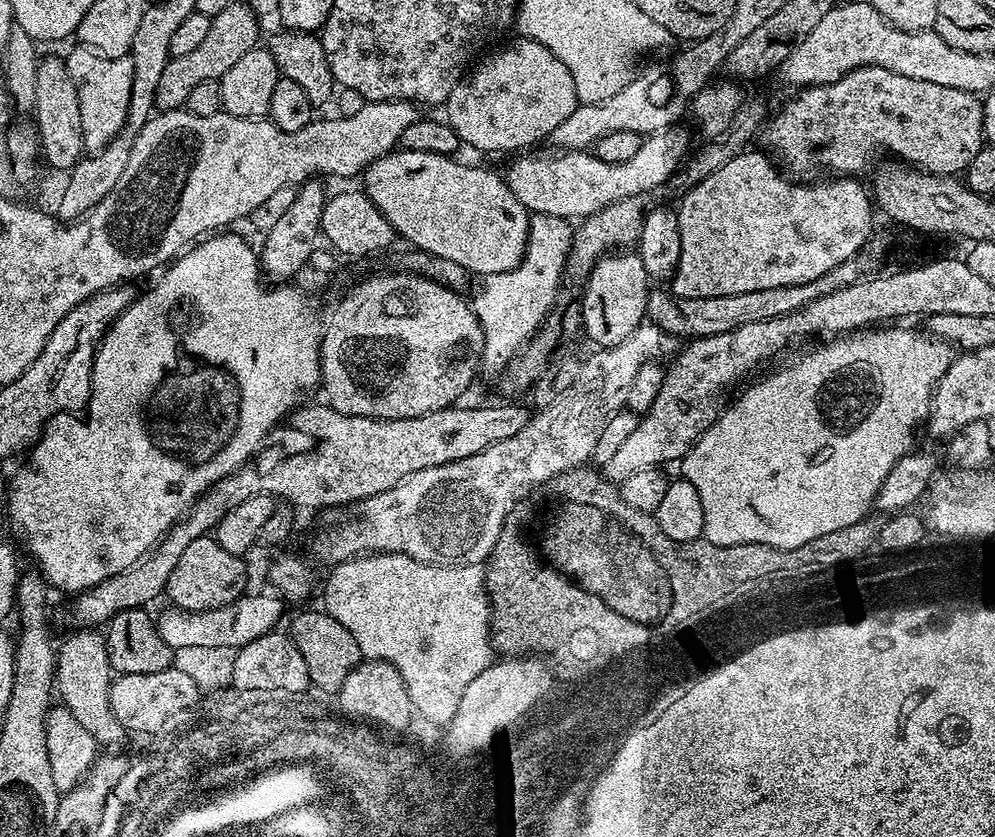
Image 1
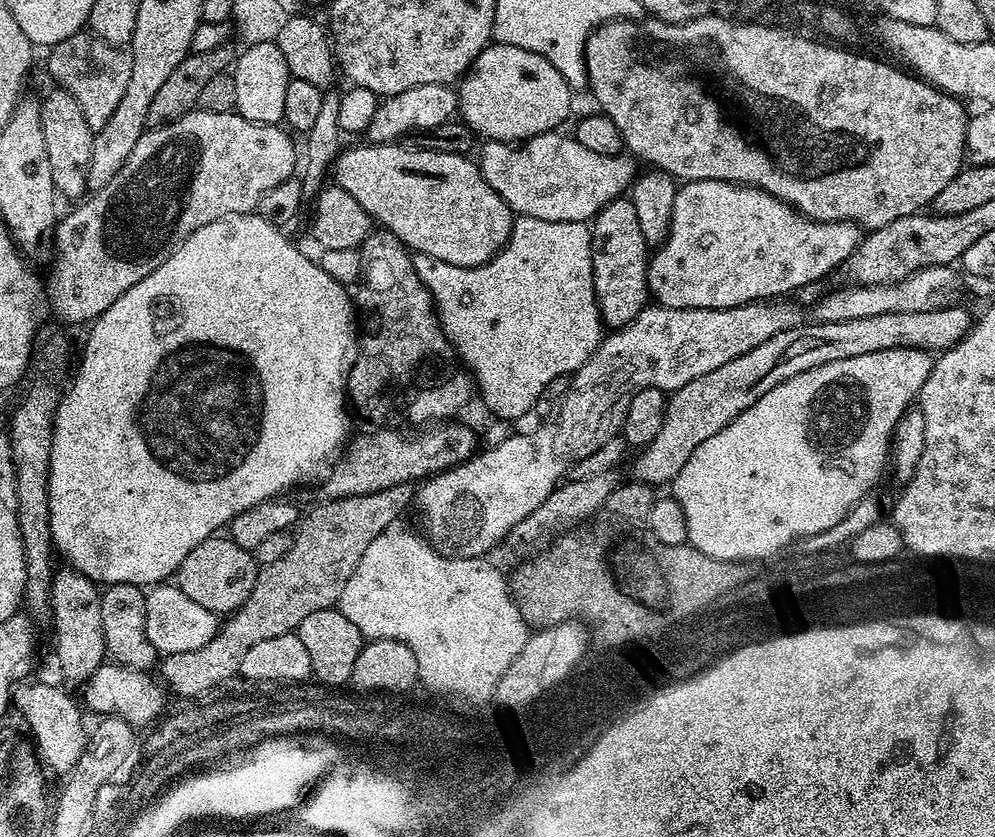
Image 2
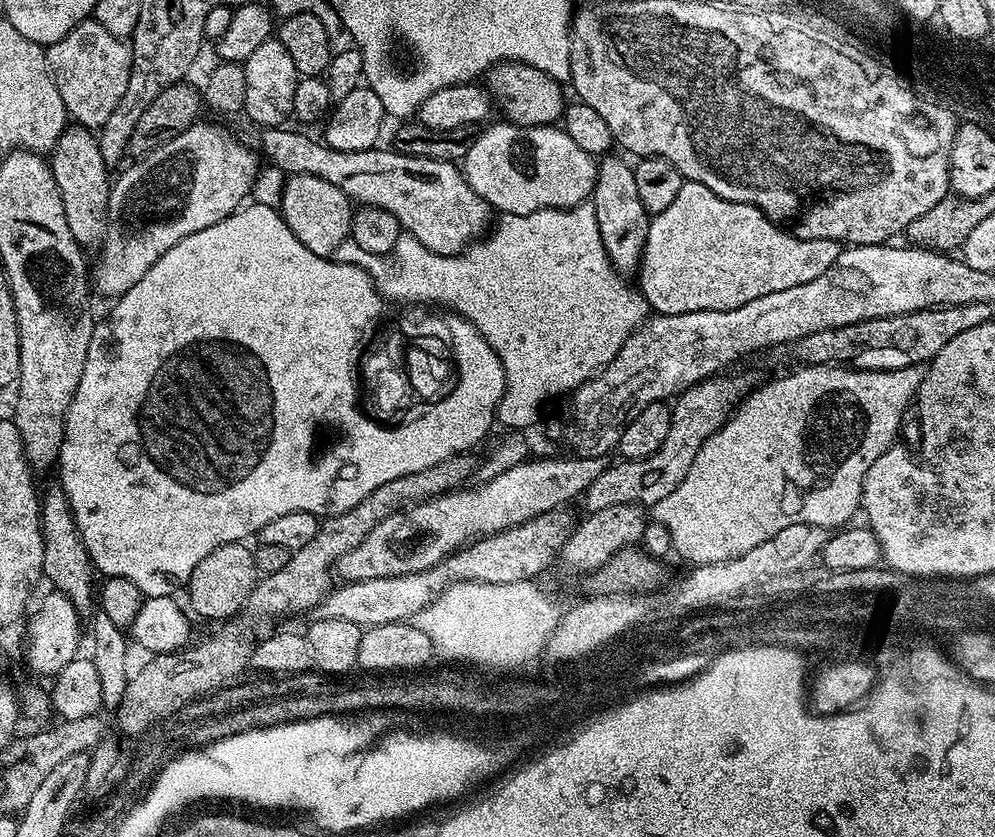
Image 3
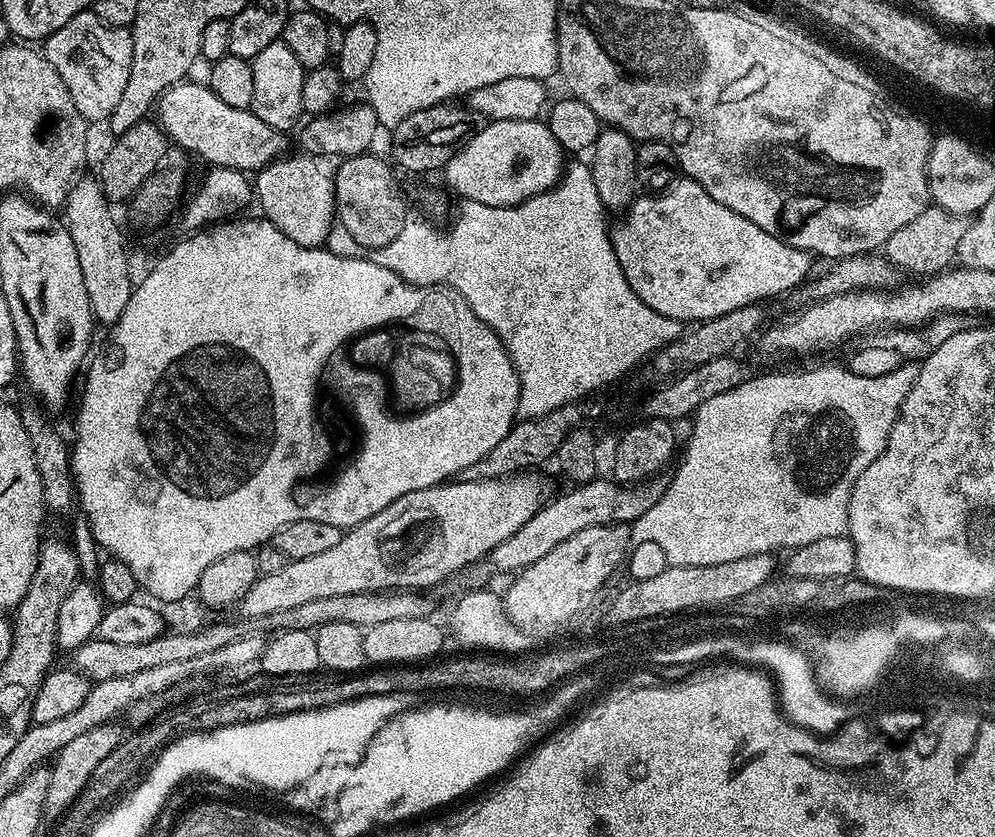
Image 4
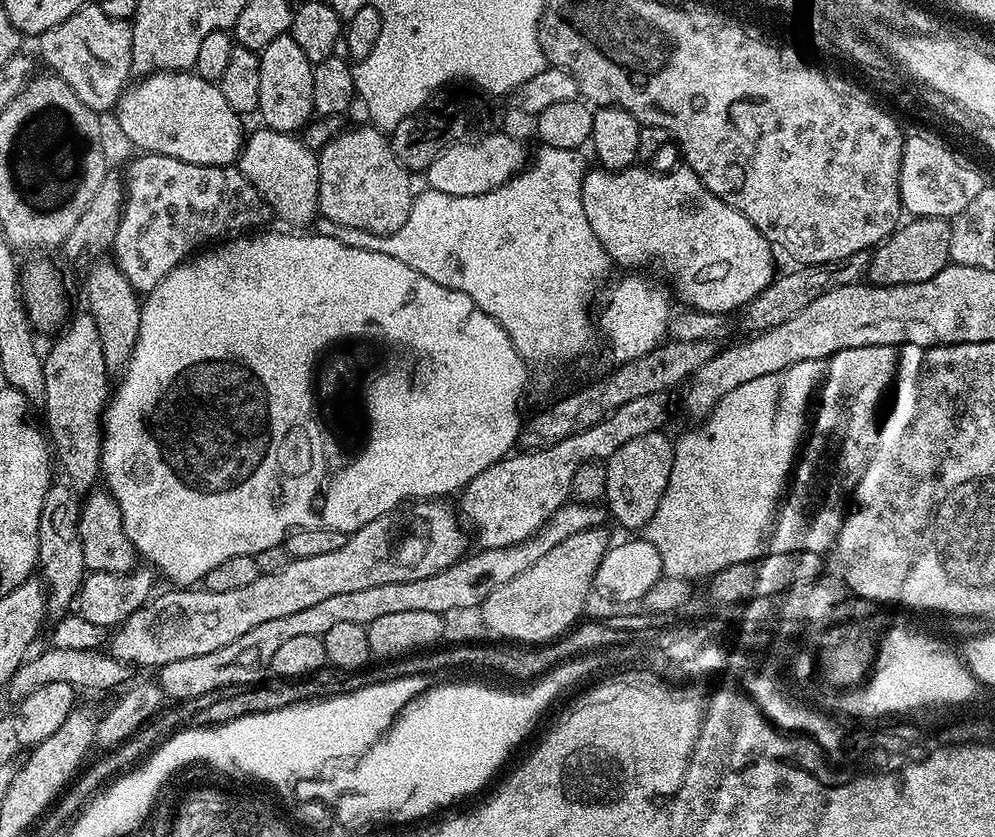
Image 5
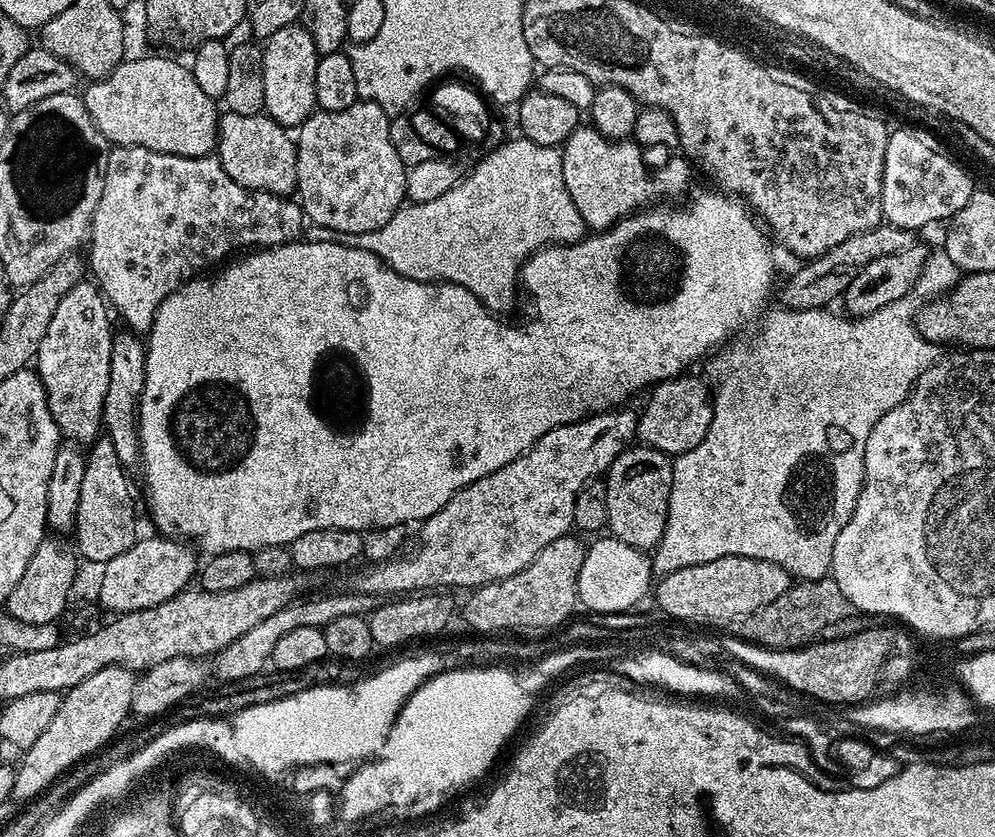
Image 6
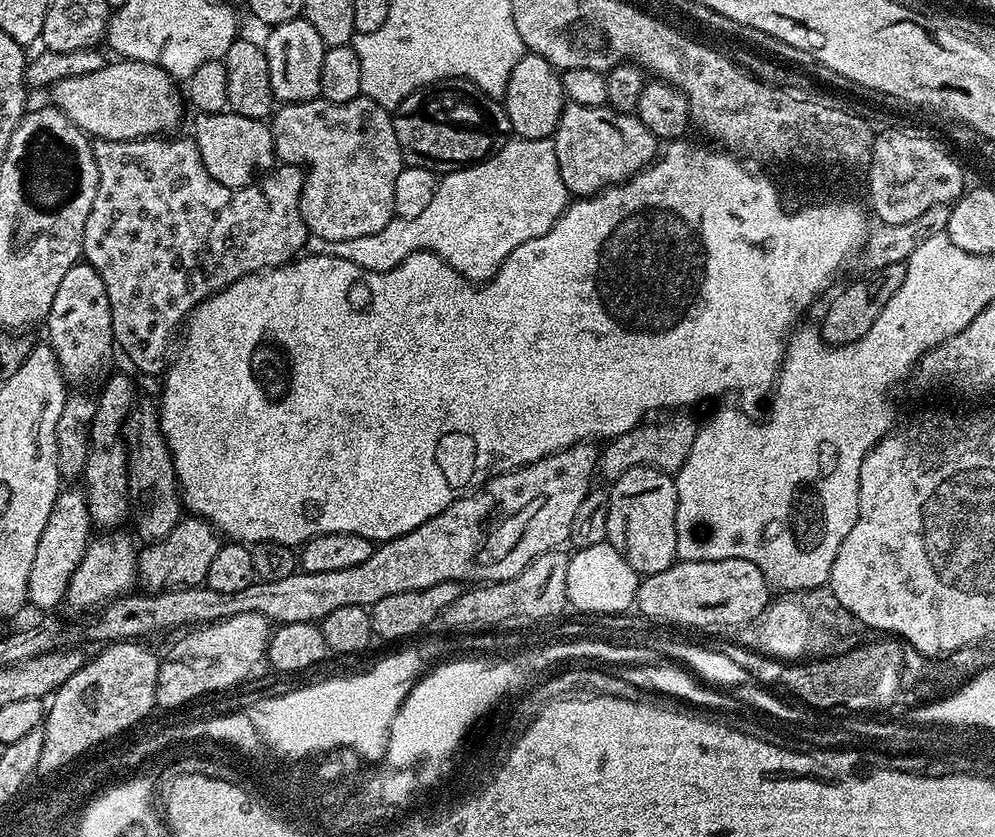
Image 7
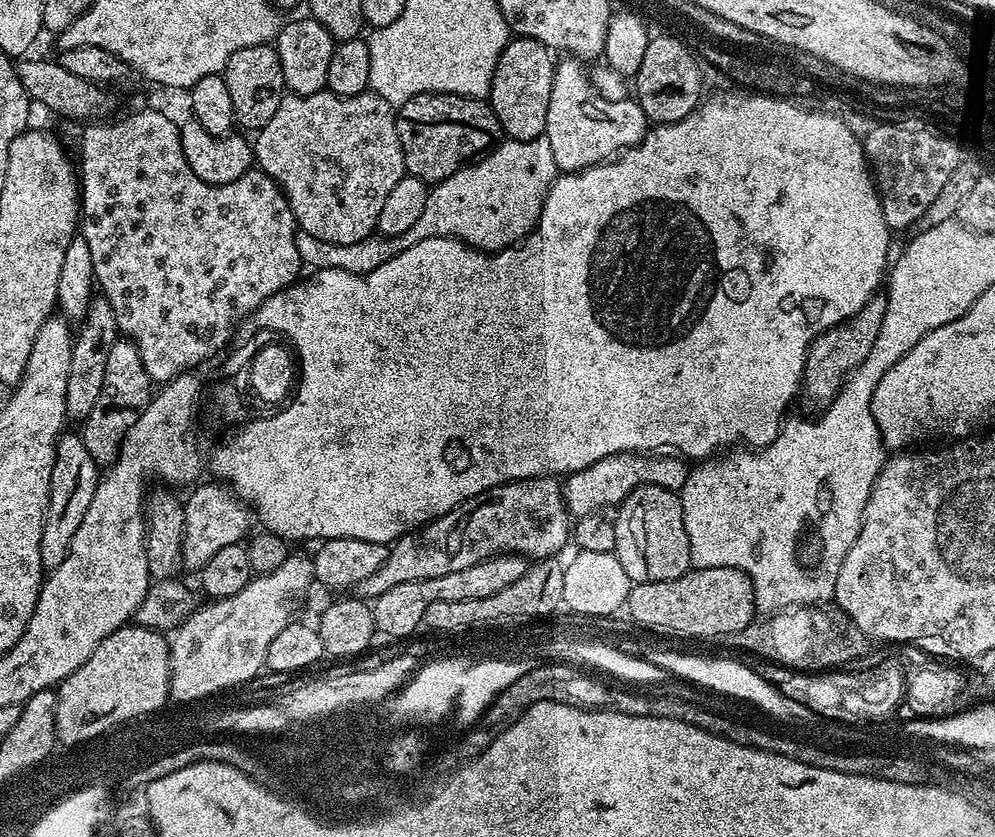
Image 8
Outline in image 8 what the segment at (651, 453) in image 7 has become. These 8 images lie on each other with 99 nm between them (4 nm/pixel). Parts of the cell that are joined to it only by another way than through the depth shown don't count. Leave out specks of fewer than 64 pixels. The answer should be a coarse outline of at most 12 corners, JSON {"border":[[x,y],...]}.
{"border":[[610,454],[567,473],[569,517],[615,509],[643,484],[679,493],[676,454]]}

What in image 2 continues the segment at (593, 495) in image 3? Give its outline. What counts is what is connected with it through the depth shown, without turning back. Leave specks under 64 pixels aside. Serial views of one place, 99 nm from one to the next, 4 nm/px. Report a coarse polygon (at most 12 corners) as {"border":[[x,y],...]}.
{"border":[[956,307],[802,322],[668,396],[631,479],[671,485],[706,438],[794,374],[878,350],[939,354]]}

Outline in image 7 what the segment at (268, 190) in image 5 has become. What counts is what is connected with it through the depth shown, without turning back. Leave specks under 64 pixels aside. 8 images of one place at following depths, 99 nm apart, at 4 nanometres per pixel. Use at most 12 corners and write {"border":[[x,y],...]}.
{"border":[[231,110],[195,118],[214,182],[241,188],[277,163],[265,121]]}

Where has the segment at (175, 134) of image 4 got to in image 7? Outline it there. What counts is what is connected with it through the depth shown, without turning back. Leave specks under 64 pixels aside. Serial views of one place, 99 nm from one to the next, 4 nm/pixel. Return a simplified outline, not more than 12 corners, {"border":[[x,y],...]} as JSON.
{"border":[[150,62],[62,78],[51,103],[96,140],[168,134],[184,108]]}

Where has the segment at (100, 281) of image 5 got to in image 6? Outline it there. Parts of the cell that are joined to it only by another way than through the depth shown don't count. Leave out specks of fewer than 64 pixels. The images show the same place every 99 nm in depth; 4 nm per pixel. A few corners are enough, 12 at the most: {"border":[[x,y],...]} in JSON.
{"border":[[120,330],[110,346],[103,431],[121,464],[140,459],[146,344]]}

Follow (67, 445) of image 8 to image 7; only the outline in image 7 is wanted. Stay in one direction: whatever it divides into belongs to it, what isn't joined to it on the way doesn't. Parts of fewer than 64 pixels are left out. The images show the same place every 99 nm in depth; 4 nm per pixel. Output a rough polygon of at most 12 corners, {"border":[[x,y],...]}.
{"border":[[65,487],[30,565],[28,604],[54,608],[90,543],[88,502]]}

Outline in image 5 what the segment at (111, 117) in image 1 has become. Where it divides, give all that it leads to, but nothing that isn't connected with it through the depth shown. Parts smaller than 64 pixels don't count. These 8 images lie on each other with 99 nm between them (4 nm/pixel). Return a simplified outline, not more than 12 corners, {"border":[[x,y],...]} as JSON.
{"border":[[99,3],[38,37],[51,71],[91,112],[132,71],[132,25]]}

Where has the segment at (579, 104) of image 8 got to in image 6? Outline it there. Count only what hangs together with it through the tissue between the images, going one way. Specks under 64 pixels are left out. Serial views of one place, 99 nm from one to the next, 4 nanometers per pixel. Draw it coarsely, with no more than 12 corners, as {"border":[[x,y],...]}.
{"border":[[581,126],[562,146],[566,190],[607,232],[694,168],[677,154],[648,168],[632,138]]}

